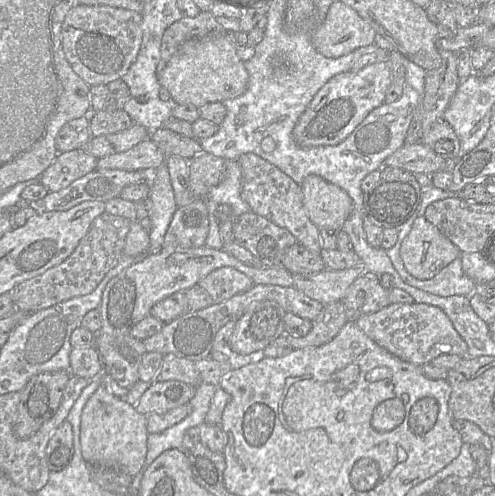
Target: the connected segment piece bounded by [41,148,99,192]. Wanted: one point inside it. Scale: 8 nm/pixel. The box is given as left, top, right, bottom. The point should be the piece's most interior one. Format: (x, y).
(67, 167)

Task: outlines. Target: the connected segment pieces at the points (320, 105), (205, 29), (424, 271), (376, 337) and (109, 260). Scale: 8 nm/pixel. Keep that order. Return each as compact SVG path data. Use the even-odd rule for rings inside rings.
M386 61L365 66L353 72L342 72L332 77L314 96L305 112L298 119L292 136L295 143L303 148L334 146L347 138L364 118L385 102L387 89L392 82L392 73Z
M201 11L196 17L183 16L172 23L163 33L161 40L161 57L156 68L158 80L170 58L185 41L222 31L216 17L210 11Z
M419 215L401 243L400 256L409 274L429 280L461 256L461 251L425 216Z
M390 303L376 313L361 316L358 327L376 344L393 356L417 365L430 363L440 355L468 357L468 346L449 317L438 307L420 303Z
M106 212L95 218L87 234L68 258L43 274L17 284L8 292L16 309L34 312L93 292L106 273L115 267L124 255L126 236L131 224L132 221L127 218Z

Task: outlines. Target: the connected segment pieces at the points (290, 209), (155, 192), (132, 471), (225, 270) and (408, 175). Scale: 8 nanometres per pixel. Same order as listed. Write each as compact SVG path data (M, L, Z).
M242 154L237 162L242 173L241 197L248 204L251 212L287 229L296 238L298 244L320 254L323 249L320 229L307 215L303 204L301 186L275 165L256 154Z
M165 164L155 169L155 178L151 185L149 198L152 201L150 220L152 228L149 231L150 252L159 251L169 224L177 208L173 187Z
M106 372L100 374L99 387L82 410L81 452L90 466L109 467L135 477L143 469L147 455L147 416L112 392L111 379Z
M221 267L200 280L198 285L208 292L214 304L218 304L247 292L254 282L233 267Z
M383 166L378 185L366 195L365 214L383 229L397 228L417 211L420 202L421 186L413 173Z

